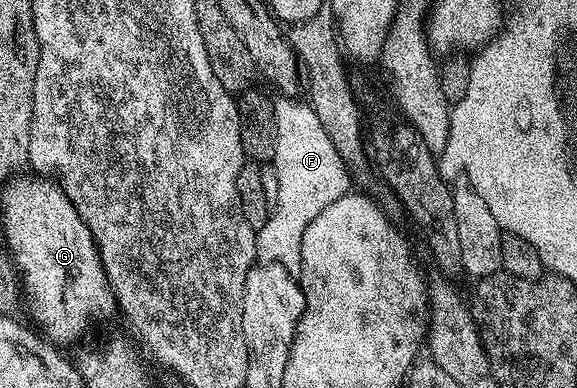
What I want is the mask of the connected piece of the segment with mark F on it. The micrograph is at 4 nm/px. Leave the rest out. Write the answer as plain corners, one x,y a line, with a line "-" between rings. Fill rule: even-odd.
281,97
273,104
275,125
277,126
277,144
272,165
278,171
278,201
271,207
269,220
257,233
258,260
283,265
289,274
297,277
301,274
301,242
303,233
315,217
339,197
348,195
350,168
331,145
331,137
319,125
319,117
308,102
297,97

